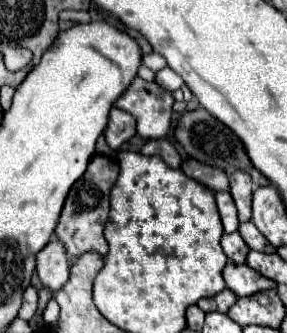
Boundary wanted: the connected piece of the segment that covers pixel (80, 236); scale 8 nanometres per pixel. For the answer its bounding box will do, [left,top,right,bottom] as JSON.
[56,154,118,258]

